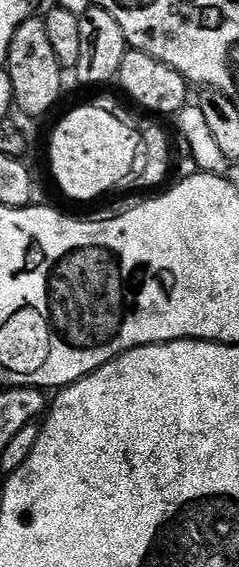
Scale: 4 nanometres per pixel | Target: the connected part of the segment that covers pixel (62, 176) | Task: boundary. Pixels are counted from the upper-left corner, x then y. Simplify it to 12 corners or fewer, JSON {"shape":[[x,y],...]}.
{"shape":[[79,106],[51,134],[51,174],[75,202],[128,181],[136,127]]}

